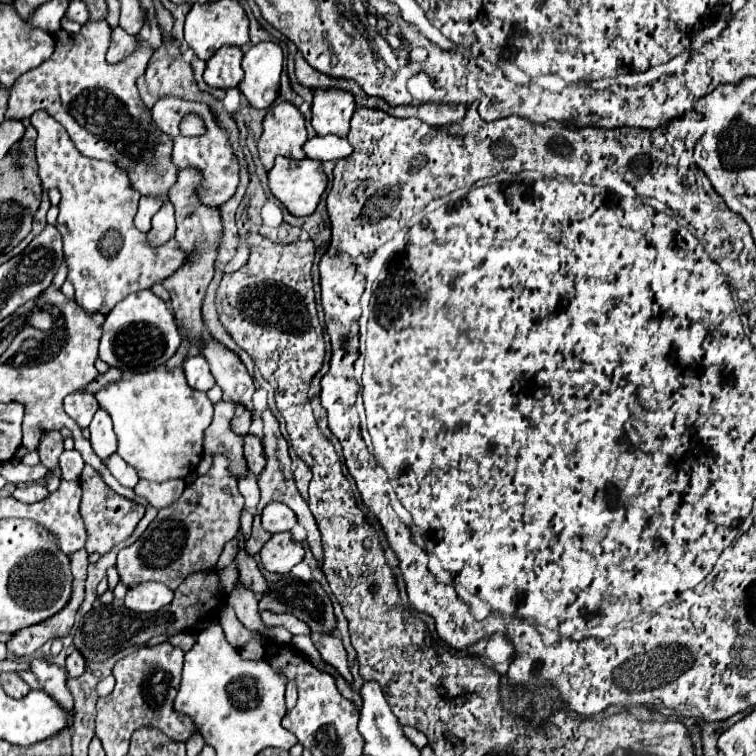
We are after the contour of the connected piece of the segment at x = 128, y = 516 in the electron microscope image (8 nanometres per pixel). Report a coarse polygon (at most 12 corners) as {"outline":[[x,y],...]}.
{"outline":[[84,466],[80,514],[86,552],[106,554],[144,516]]}

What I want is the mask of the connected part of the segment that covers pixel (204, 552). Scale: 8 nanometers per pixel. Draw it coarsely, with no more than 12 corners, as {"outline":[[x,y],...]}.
{"outline":[[216,454],[118,552],[126,586],[212,572],[244,498]]}

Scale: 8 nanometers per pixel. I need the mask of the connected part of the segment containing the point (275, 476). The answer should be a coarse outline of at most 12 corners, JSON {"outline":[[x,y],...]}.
{"outline":[[262,412],[266,464],[258,478],[262,512],[284,502],[306,528],[308,546],[322,562],[320,532],[296,490],[288,444],[278,420]]}

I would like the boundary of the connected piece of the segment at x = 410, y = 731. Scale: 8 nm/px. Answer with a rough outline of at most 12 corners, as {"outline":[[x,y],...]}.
{"outline":[[404,726],[404,734],[414,746],[424,748],[426,736],[416,728]]}

